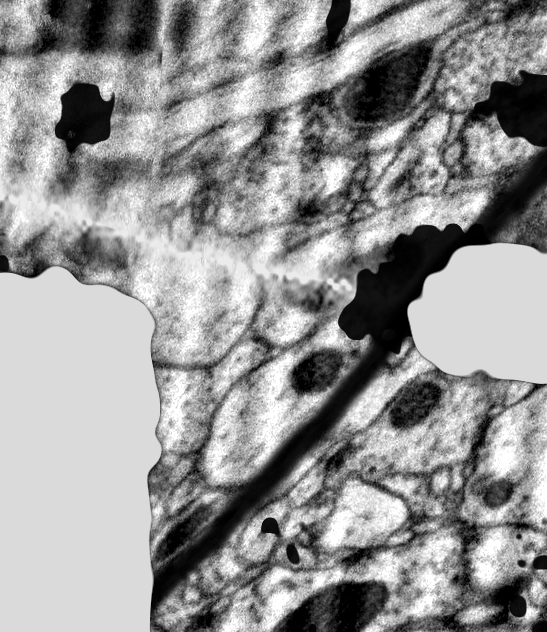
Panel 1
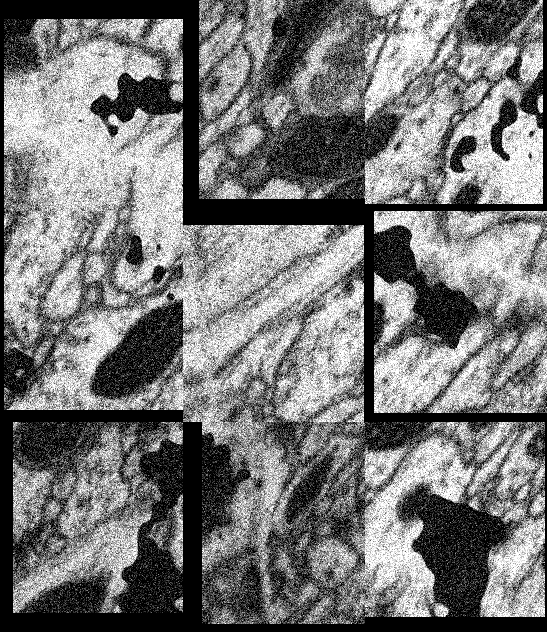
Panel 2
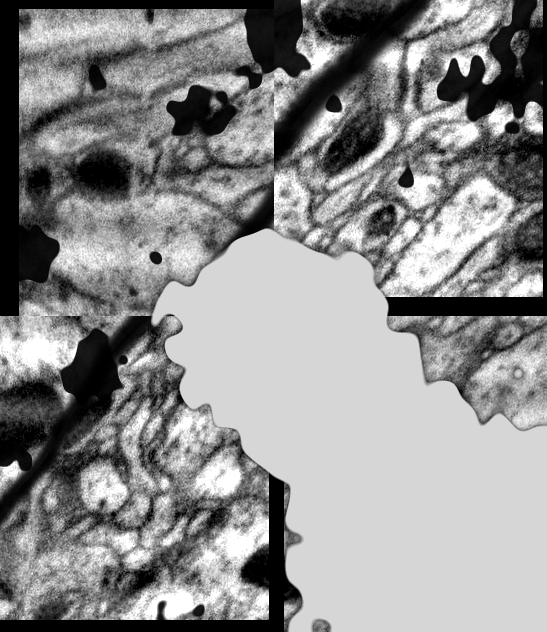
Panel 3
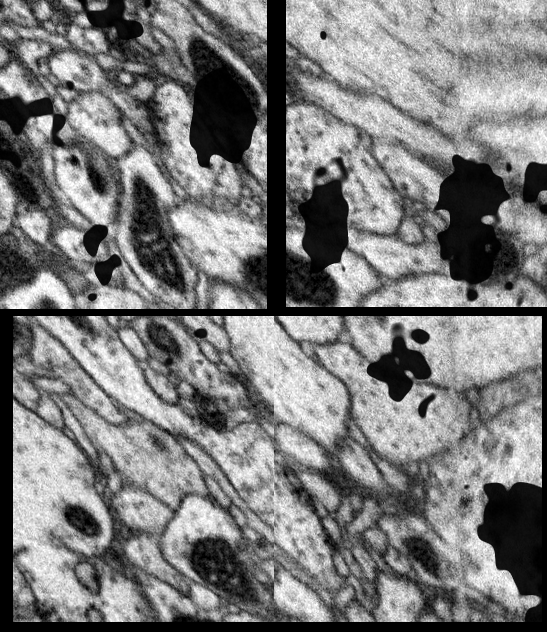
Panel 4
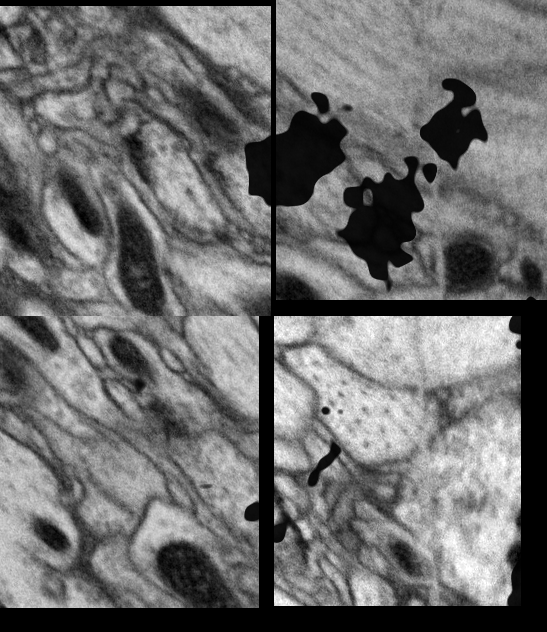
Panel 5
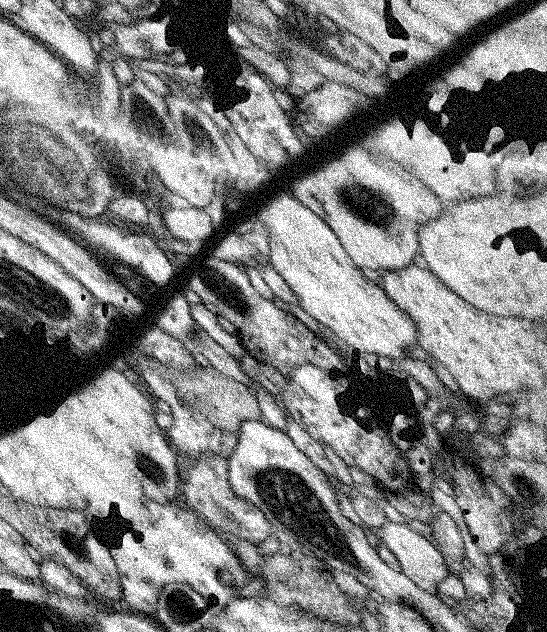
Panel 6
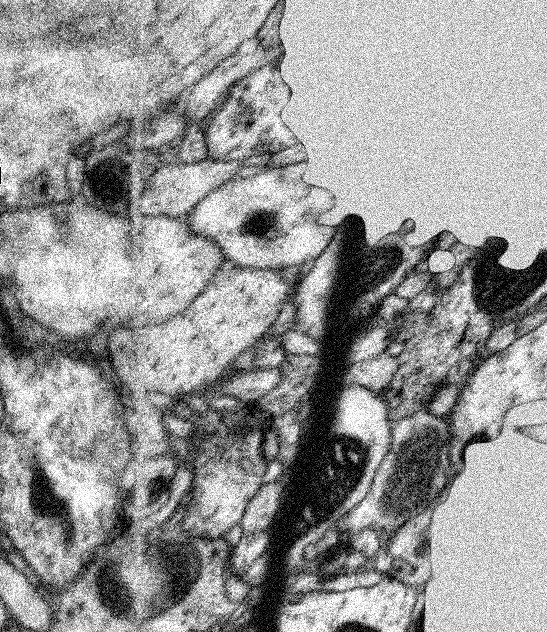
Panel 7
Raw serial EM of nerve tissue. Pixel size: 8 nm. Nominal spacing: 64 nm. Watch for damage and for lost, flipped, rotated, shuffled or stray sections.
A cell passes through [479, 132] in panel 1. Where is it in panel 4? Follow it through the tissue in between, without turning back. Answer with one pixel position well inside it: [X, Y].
[97, 119]

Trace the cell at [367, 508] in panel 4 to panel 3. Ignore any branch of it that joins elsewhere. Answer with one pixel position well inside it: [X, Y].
[128, 447]

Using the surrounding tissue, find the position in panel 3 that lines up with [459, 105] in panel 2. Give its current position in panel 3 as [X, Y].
[494, 340]

